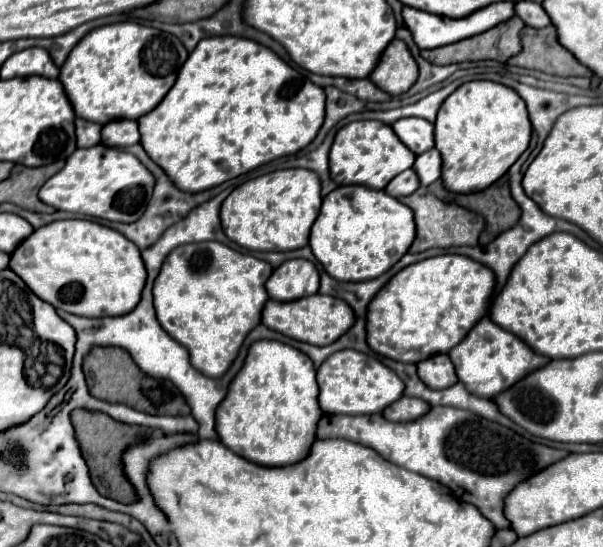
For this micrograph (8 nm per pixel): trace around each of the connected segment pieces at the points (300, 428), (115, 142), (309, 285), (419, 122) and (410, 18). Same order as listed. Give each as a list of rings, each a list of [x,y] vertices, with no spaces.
[[[256,340],[250,348],[248,348],[248,354],[246,354],[246,360],[240,368],[240,372],[234,376],[234,380],[230,382],[228,386],[228,394],[226,398],[216,406],[216,434],[218,434],[218,440],[230,448],[232,452],[236,452],[238,456],[250,460],[250,462],[256,462],[256,464],[262,464],[262,466],[286,466],[286,464],[292,464],[292,462],[298,462],[302,460],[310,450],[310,444],[312,440],[316,438],[316,422],[320,418],[320,410],[318,410],[318,384],[314,382],[314,364],[310,364],[310,358],[306,358],[302,352],[298,352],[296,348],[292,346],[286,346],[278,340]]]
[[[114,120],[102,128],[102,144],[106,146],[128,148],[138,140],[140,132],[138,132],[138,122],[134,120]]]
[[[304,258],[282,262],[266,280],[268,296],[280,302],[316,294],[318,286],[320,286],[318,270],[312,262]]]
[[[400,118],[392,124],[392,128],[416,156],[434,148],[434,124],[422,118]]]
[[[496,2],[496,4],[490,4],[486,8],[480,8],[480,10],[472,12],[466,18],[448,18],[448,16],[438,16],[438,14],[430,14],[430,12],[424,12],[424,10],[418,10],[418,8],[404,6],[402,16],[404,16],[406,28],[414,36],[414,42],[418,44],[418,48],[424,50],[424,48],[438,48],[438,46],[446,46],[450,42],[458,42],[462,38],[476,36],[480,32],[486,32],[486,30],[498,26],[498,22],[506,22],[506,18],[514,16],[514,4],[510,4],[510,2]]]

